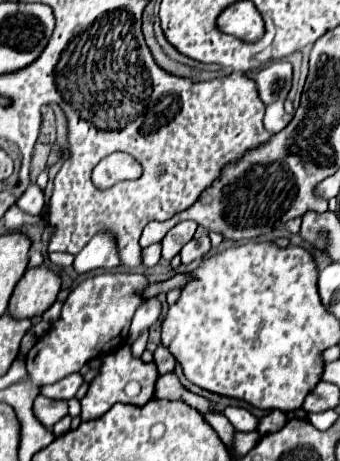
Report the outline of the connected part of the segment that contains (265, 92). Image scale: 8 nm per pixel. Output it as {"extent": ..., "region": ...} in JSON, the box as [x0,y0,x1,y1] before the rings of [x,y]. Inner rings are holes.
{"extent":[256,61,292,105],"region":[[[276,61],[256,75],[258,97],[268,105],[286,99],[292,83],[292,65],[288,61]]]}

